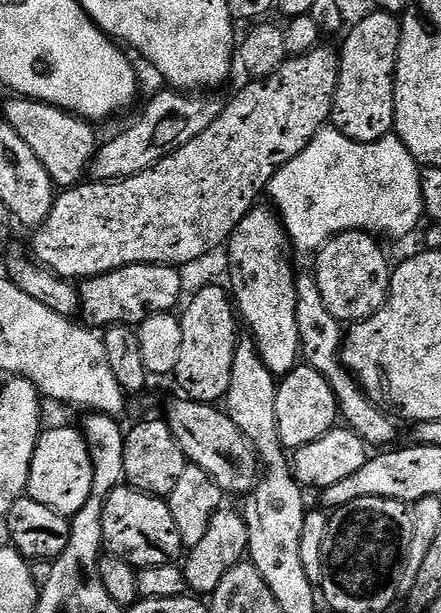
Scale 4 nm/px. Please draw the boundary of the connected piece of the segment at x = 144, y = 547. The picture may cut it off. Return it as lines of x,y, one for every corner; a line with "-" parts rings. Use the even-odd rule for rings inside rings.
129,486
116,487
112,494
108,494
102,507
102,543
109,555
120,557
124,562
133,564
135,569
177,561
184,552
176,522
172,522
169,503

